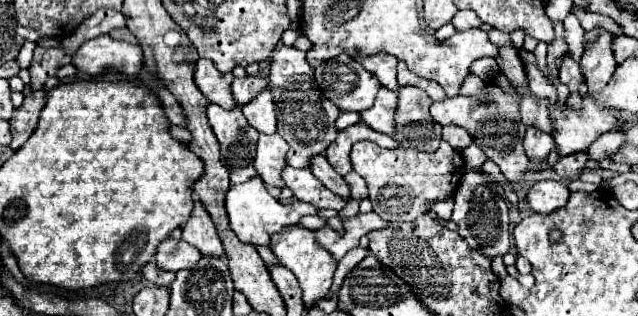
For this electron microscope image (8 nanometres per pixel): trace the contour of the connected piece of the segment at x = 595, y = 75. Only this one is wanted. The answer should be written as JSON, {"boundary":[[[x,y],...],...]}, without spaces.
{"boundary":[[[598,29],[598,37],[596,41],[590,45],[590,49],[584,51],[580,67],[582,73],[586,77],[586,85],[590,93],[596,93],[600,89],[606,87],[606,83],[610,81],[614,69],[616,69],[616,61],[614,55],[610,53],[610,45],[612,45],[612,33]]]}

